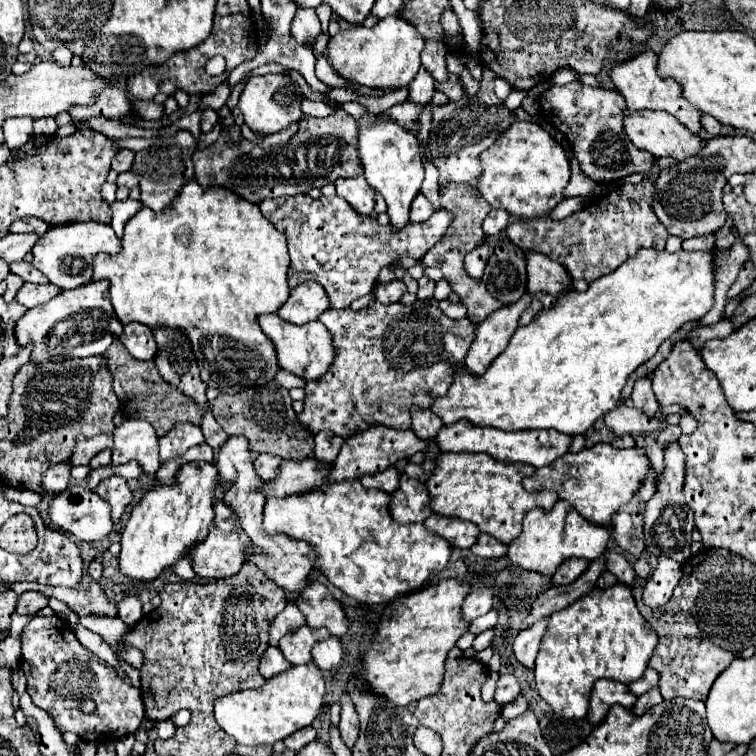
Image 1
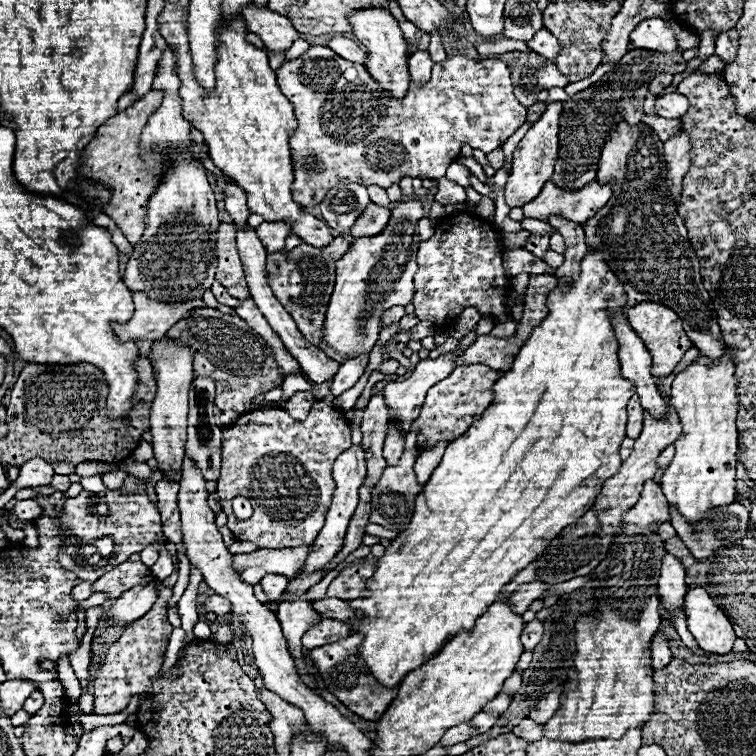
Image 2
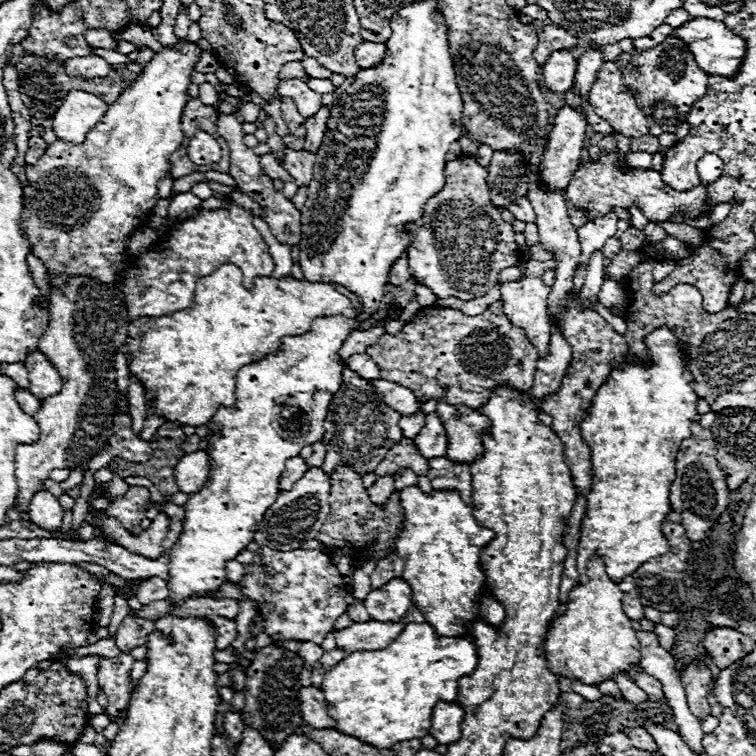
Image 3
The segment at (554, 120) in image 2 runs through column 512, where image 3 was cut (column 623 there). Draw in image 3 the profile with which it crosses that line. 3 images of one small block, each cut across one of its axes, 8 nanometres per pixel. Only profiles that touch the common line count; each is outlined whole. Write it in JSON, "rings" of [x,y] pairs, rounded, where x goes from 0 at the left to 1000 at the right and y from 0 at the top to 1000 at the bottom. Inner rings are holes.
{"rings":[[[794,198],[791,204],[791,214],[767,214],[759,235],[754,238],[754,243],[746,249],[746,262],[749,262],[749,275],[751,275],[751,286],[759,302],[772,299],[775,294],[794,288],[799,283],[807,280],[807,275],[812,272],[823,272],[823,275],[833,275],[839,270],[844,270],[844,275],[852,280],[852,286],[860,294],[881,294],[889,283],[902,283],[905,288],[923,288],[929,286],[929,280],[939,283],[939,278],[934,278],[934,265],[937,257],[931,251],[931,246],[923,246],[918,251],[910,254],[892,254],[892,251],[878,251],[878,241],[873,238],[873,228],[857,222],[857,225],[836,225],[828,220],[828,214],[823,214],[823,220],[817,220],[817,209],[820,209],[820,198],[812,201],[802,201]]]}

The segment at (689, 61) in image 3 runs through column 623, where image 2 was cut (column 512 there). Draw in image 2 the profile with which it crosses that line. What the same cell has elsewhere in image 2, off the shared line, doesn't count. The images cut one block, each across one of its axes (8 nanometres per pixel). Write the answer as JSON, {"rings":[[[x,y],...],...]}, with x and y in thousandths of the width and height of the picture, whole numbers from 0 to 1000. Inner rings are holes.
{"rings":[[[709,69],[685,71],[675,90],[680,106],[680,124],[696,143],[701,143],[709,135],[709,124],[714,119],[728,119],[733,114],[751,111],[751,103],[743,95],[738,95],[735,85],[720,79]]]}

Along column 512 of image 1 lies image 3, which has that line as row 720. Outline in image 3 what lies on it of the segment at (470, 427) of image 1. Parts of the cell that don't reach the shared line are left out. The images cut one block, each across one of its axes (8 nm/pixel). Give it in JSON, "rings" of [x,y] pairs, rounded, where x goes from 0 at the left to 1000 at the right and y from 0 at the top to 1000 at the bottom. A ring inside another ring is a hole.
{"rings":[[[577,931],[577,942],[571,942],[571,968],[582,984],[595,984],[608,976],[608,958],[614,952],[614,939],[606,931]]]}

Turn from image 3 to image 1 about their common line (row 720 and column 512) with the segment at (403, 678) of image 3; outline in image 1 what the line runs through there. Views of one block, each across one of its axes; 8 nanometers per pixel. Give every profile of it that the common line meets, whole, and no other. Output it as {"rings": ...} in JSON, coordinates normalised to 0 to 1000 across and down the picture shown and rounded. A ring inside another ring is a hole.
{"rings":[[[857,328],[841,331],[810,362],[780,373],[775,386],[754,386],[754,389],[738,394],[738,399],[730,407],[717,410],[698,431],[688,431],[680,439],[680,444],[675,447],[672,460],[653,476],[653,481],[648,481],[648,487],[643,489],[643,497],[622,497],[622,492],[616,492],[616,487],[606,487],[603,500],[601,500],[601,508],[595,511],[595,516],[585,526],[579,526],[571,534],[569,542],[577,545],[585,553],[587,561],[598,561],[598,558],[606,558],[606,556],[616,553],[624,561],[632,561],[632,563],[653,563],[653,566],[661,566],[661,569],[714,569],[714,566],[733,566],[733,569],[746,571],[746,574],[754,574],[754,577],[762,577],[762,574],[775,571],[788,556],[794,556],[802,545],[807,545],[807,542],[815,540],[815,532],[817,532],[820,519],[823,519],[823,513],[828,508],[828,500],[847,481],[852,481],[854,476],[860,476],[868,468],[870,458],[881,447],[886,447],[886,442],[892,442],[905,426],[926,423],[942,407],[942,399],[944,399],[944,362],[947,362],[944,344],[947,344],[947,333],[907,333],[907,331],[899,331],[899,333],[881,333],[881,331],[876,331],[876,333],[870,333],[870,331],[857,331]]]}

